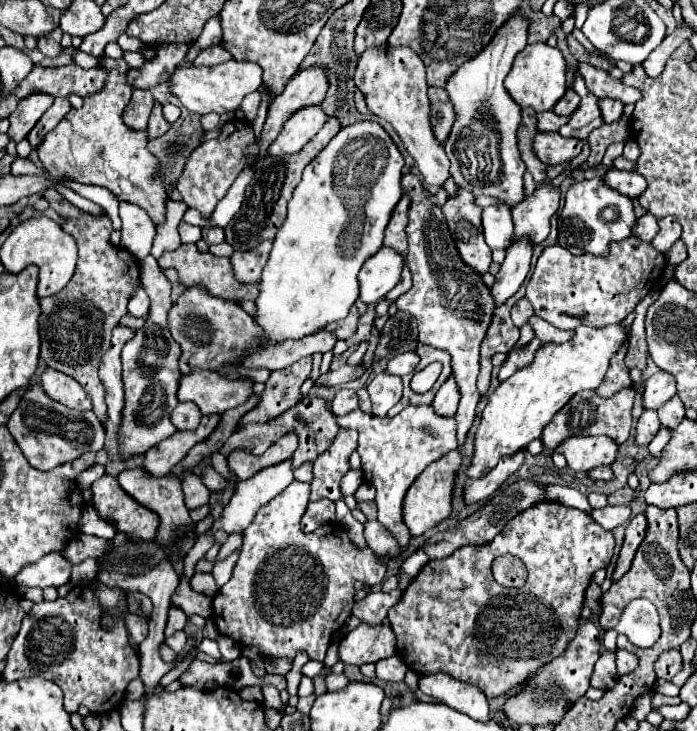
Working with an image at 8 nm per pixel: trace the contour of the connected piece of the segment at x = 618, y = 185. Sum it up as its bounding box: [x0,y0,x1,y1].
[602,168,646,198]

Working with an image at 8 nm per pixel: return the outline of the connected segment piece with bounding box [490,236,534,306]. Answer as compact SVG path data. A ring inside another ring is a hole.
M526 236L526 240L516 240L506 250L506 260L502 262L502 268L496 274L496 284L490 288L496 306L500 306L504 300L516 294L516 290L522 286L522 282L530 272L532 254L534 254L534 244L530 244L530 236Z

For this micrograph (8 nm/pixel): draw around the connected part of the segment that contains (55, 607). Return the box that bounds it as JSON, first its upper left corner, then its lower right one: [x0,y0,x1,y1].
[2,586,140,714]

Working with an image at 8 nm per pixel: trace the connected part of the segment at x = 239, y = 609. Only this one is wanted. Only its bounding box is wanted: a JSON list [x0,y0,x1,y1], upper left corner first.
[212,480,386,662]

